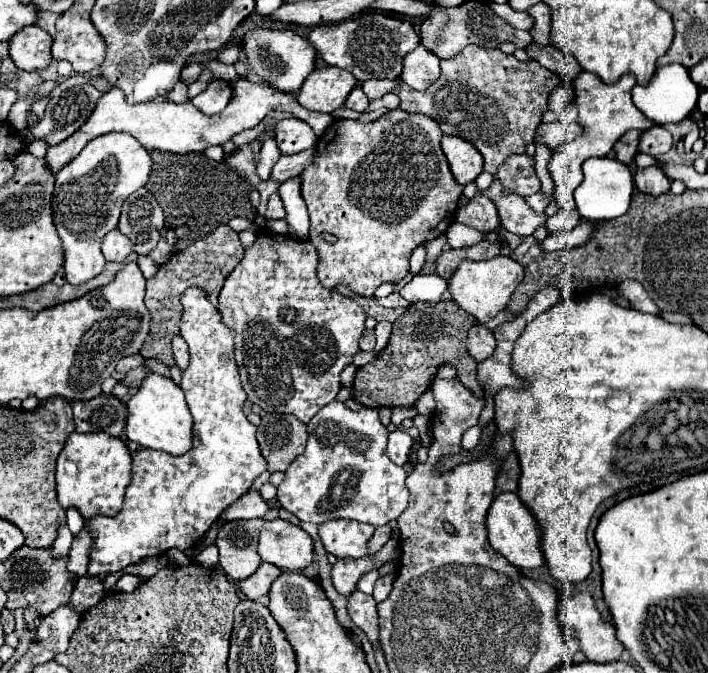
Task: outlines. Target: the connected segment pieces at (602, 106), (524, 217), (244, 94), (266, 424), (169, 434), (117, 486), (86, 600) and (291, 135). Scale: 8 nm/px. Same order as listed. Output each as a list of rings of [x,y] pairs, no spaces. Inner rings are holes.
[[[582,72],[578,74],[578,78],[574,80],[574,92],[578,98],[578,124],[584,126],[584,134],[580,138],[576,138],[570,144],[564,144],[562,148],[558,148],[552,154],[552,160],[548,164],[550,176],[554,180],[554,194],[558,200],[560,210],[554,214],[554,230],[552,232],[560,232],[560,230],[572,230],[572,226],[576,226],[576,222],[580,220],[580,214],[576,210],[576,202],[574,202],[574,190],[580,186],[582,182],[582,162],[586,158],[592,156],[606,156],[614,142],[628,130],[646,130],[650,126],[654,126],[652,122],[648,122],[648,118],[644,118],[644,114],[640,114],[640,110],[634,106],[630,90],[636,84],[636,78],[632,78],[632,74],[622,76],[620,82],[616,84],[604,84],[600,82],[600,78],[596,78],[590,72]]]
[[[494,180],[480,194],[494,202],[494,206],[498,208],[502,224],[504,226],[512,226],[512,234],[530,236],[546,220],[544,214],[532,214],[532,210],[528,210],[528,206],[526,206],[524,198],[518,196],[516,192],[508,192],[506,194],[504,186],[500,184],[500,180]]]
[[[238,78],[234,82],[234,96],[230,104],[226,106],[224,112],[214,114],[214,116],[202,114],[200,110],[194,108],[192,102],[184,102],[184,104],[148,102],[148,104],[130,106],[126,104],[124,94],[118,88],[110,88],[108,92],[102,94],[90,118],[84,122],[84,126],[80,126],[80,130],[76,130],[76,134],[72,134],[72,138],[48,148],[46,166],[50,174],[56,174],[64,164],[72,162],[90,140],[94,140],[96,136],[108,134],[108,132],[128,132],[146,150],[162,150],[162,152],[176,152],[176,154],[204,152],[210,146],[220,146],[228,142],[234,134],[242,130],[254,128],[274,108],[290,110],[294,116],[302,114],[302,106],[296,102],[296,96],[280,94],[278,90],[272,90],[272,86],[266,86],[266,84],[252,84],[246,78]]]
[[[270,414],[258,426],[258,442],[268,462],[268,472],[286,470],[306,446],[306,424],[292,414]]]
[[[156,372],[148,374],[138,392],[128,400],[128,418],[126,418],[126,436],[128,440],[144,446],[144,448],[154,448],[162,450],[174,456],[186,454],[192,448],[192,414],[188,410],[184,392],[180,386],[166,376],[160,376]]]
[[[74,432],[58,456],[56,490],[64,510],[76,508],[88,522],[96,516],[116,516],[122,508],[124,492],[130,484],[132,456],[120,438],[108,434],[78,434]]]
[[[80,576],[76,582],[76,590],[72,592],[70,606],[76,606],[78,612],[92,608],[104,596],[104,582],[98,576]]]
[[[288,118],[276,126],[276,142],[282,154],[298,154],[316,144],[316,134],[304,120]]]

